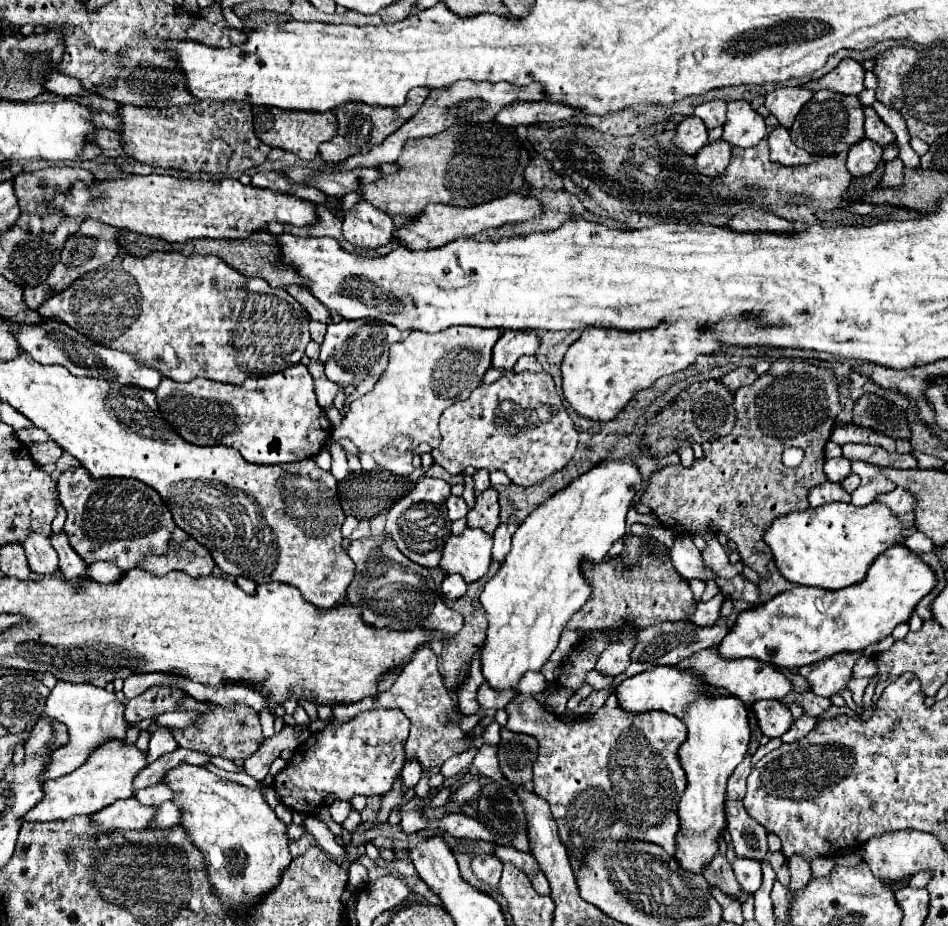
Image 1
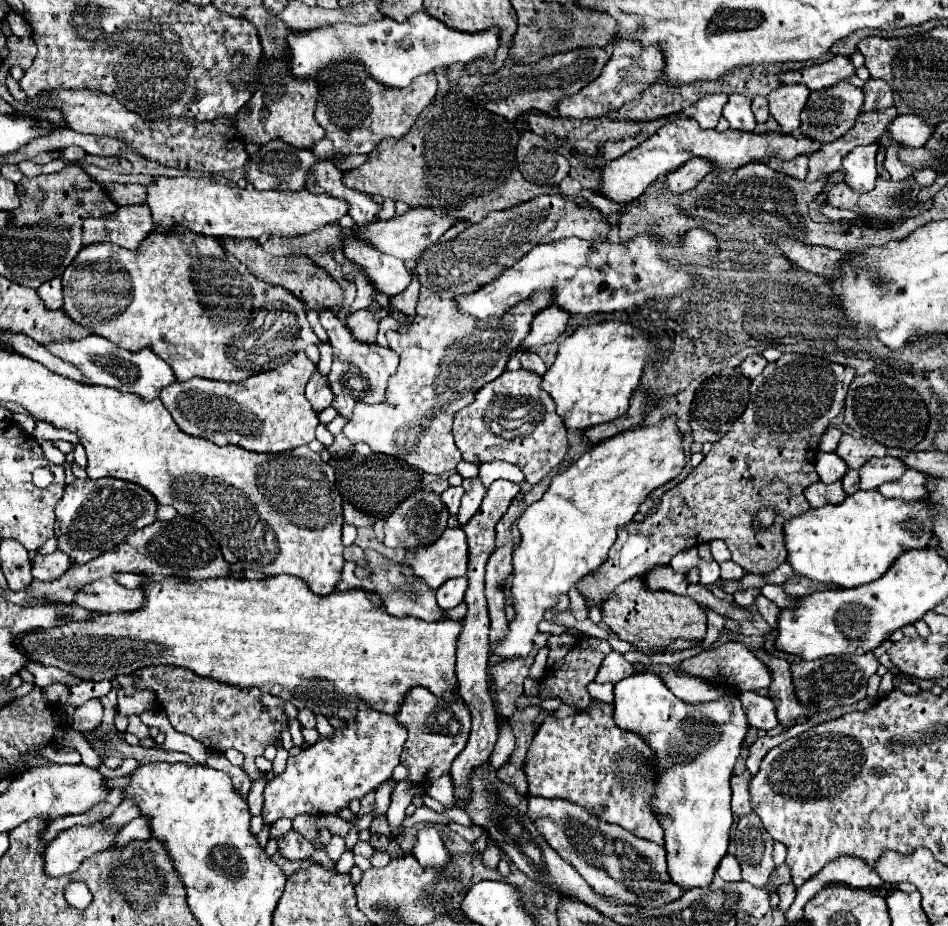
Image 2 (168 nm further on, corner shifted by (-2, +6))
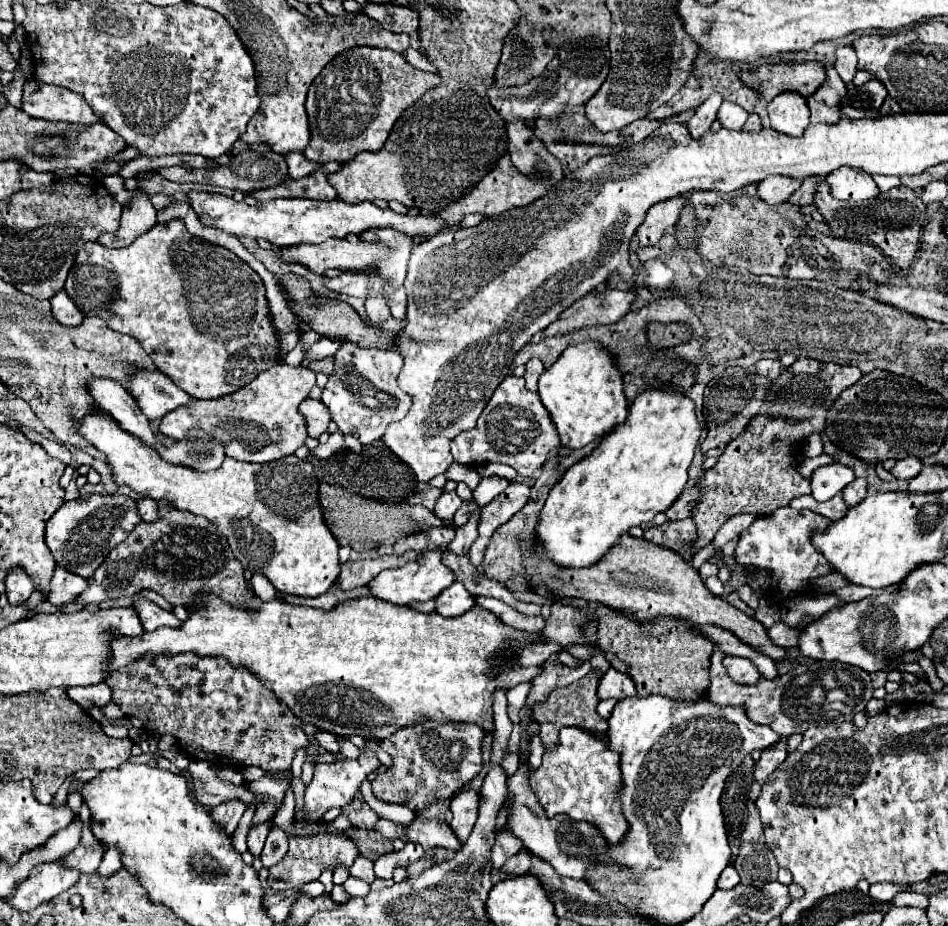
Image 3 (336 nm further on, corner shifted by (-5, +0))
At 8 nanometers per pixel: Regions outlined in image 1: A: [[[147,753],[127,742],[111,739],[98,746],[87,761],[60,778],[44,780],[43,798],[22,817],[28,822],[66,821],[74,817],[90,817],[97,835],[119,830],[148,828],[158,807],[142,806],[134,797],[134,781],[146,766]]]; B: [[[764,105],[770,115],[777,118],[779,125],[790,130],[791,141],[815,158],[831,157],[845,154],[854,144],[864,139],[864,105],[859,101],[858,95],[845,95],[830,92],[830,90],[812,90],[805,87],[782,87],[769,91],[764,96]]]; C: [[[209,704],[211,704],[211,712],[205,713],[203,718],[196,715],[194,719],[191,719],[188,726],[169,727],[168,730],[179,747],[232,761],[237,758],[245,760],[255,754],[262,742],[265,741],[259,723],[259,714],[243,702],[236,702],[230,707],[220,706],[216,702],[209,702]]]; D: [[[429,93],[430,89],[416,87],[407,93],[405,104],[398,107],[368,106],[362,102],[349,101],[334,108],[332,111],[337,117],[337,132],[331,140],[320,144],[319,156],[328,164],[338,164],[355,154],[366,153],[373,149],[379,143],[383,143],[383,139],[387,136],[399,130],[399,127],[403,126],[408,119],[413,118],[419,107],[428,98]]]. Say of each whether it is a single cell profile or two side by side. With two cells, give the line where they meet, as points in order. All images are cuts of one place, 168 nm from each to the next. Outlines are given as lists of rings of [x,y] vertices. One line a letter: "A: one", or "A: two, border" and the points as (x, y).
A: two, border (133, 797), (112, 801), (90, 817)
B: two, border (813, 93), (796, 114), (790, 129)
C: one
D: one

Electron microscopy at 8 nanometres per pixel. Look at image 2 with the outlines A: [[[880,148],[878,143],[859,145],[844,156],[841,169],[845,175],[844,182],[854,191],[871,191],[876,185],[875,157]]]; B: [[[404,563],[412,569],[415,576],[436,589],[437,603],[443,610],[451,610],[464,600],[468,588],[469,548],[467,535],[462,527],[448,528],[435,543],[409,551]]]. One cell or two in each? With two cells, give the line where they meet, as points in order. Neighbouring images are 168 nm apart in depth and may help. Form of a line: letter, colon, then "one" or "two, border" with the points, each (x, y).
A: one
B: two, border (465, 576), (449, 578), (435, 588)

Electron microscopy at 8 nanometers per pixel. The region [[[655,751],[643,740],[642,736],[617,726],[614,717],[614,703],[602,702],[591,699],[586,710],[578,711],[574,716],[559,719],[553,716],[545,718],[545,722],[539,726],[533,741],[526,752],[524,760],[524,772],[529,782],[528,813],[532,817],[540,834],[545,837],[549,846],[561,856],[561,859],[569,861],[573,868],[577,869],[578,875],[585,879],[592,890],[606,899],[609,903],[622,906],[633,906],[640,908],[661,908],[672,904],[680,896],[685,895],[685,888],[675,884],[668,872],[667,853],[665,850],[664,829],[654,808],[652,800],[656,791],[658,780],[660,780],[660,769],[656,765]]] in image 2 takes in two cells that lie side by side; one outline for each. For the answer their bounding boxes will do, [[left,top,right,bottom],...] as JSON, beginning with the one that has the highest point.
[[524,699,665,847],[528,795,685,908]]

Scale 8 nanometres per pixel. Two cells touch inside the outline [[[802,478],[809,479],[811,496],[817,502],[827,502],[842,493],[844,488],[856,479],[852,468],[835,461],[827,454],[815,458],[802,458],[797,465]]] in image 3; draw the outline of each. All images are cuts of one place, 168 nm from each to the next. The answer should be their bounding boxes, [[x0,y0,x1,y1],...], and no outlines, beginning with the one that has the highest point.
[[797,454,835,479],[809,461,856,502]]

